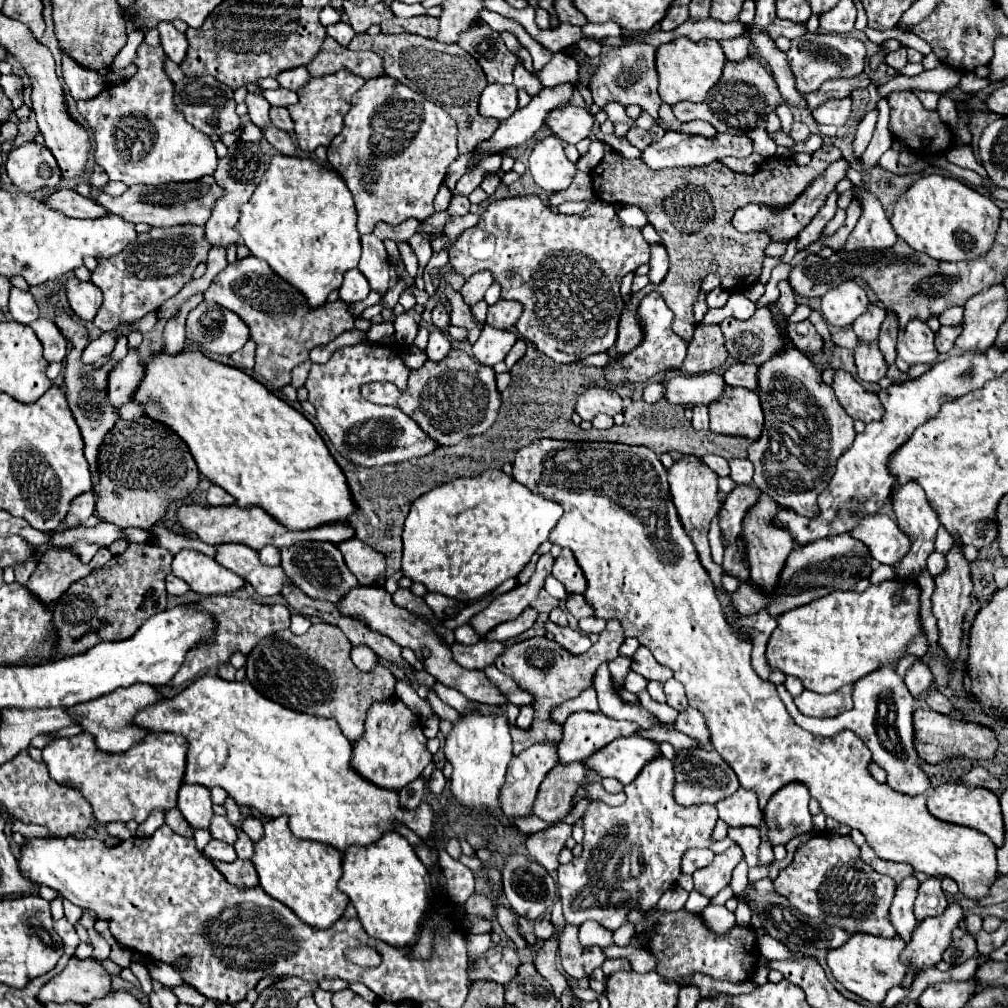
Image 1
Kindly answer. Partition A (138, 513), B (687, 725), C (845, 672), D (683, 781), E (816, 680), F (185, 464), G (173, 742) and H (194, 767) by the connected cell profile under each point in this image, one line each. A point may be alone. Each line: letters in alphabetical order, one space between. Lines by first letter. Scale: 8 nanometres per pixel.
A F
B
C E
D
G
H

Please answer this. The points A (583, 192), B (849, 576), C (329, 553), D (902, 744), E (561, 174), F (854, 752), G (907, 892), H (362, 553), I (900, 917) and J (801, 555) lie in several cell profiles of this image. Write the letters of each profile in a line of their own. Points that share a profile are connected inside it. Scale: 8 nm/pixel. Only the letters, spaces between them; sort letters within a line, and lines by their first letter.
A
B J
C
D
E
F
G I
H

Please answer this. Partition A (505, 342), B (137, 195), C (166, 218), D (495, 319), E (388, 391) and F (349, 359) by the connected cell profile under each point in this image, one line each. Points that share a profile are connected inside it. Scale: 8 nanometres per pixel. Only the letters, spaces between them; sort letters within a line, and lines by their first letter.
A
B C
D
E
F

